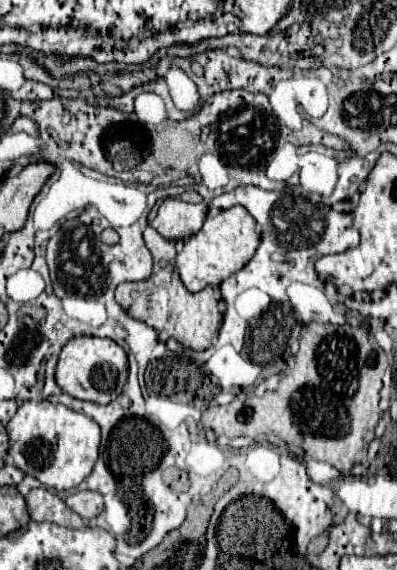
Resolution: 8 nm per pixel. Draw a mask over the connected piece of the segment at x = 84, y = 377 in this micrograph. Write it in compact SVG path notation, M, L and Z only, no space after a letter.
M76 336L62 346L56 366L56 384L62 388L62 392L70 394L72 398L96 404L108 404L122 392L126 378L128 378L128 358L124 348L120 348L114 340Z

